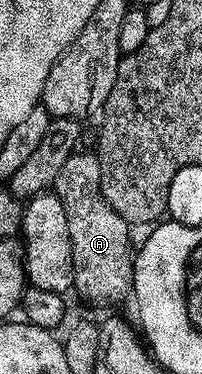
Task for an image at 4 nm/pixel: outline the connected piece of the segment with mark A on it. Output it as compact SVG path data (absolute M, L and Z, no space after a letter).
M77 150L61 166L55 179L53 195L65 206L69 222L71 261L75 271L74 291L87 304L95 308L111 308L128 299L133 288L135 258L130 228L125 218L105 202L101 190L101 168L94 151Z

